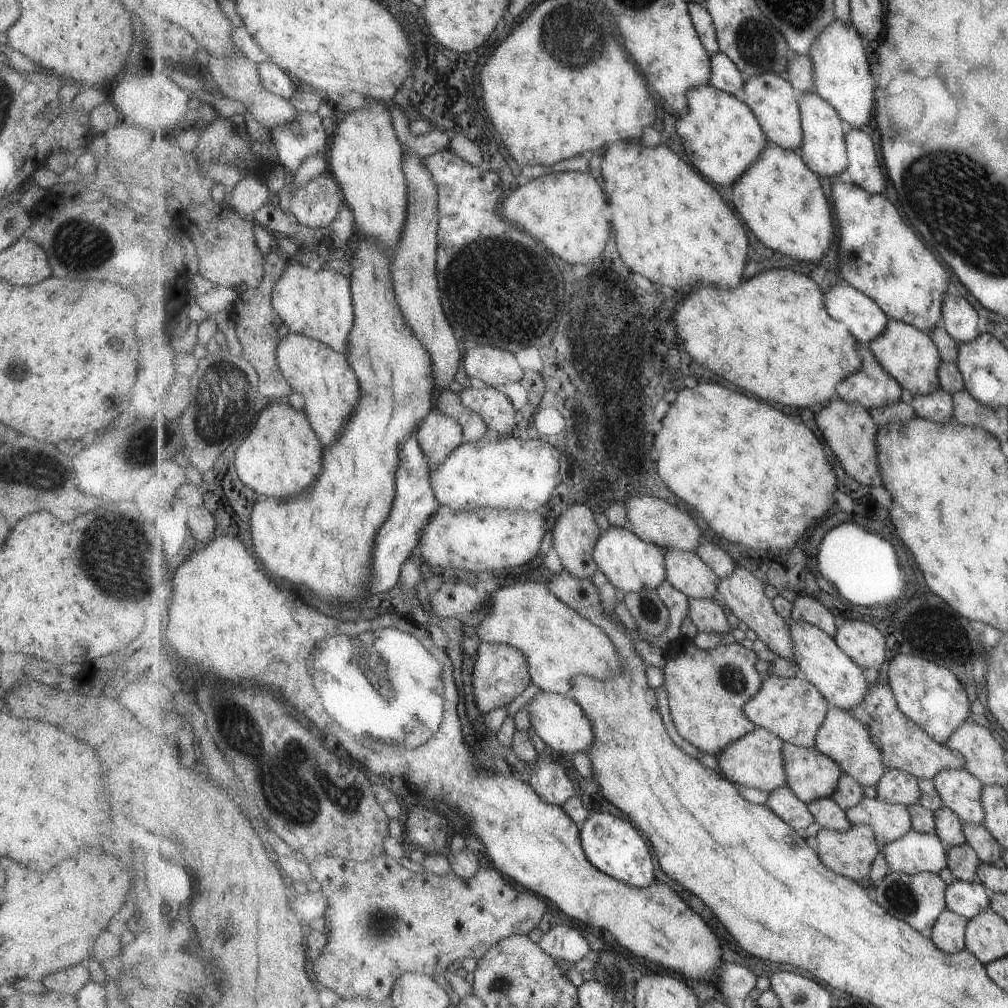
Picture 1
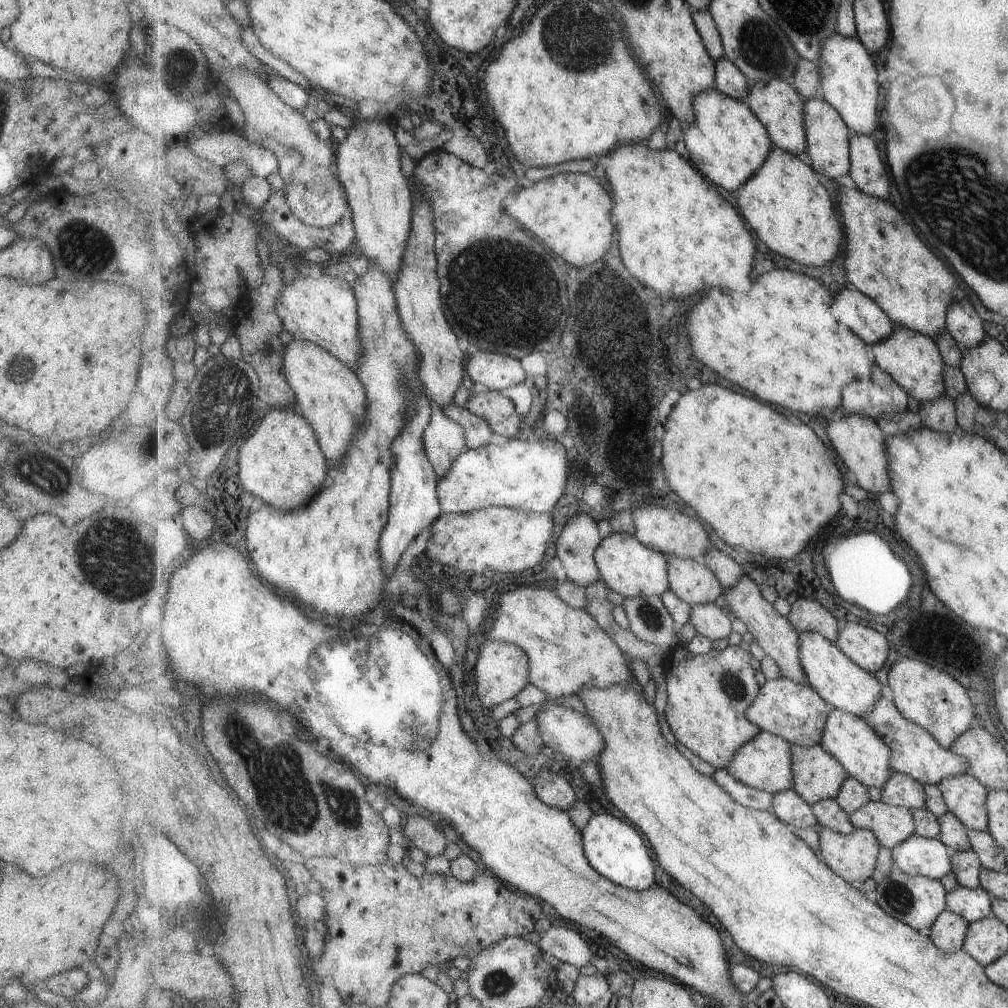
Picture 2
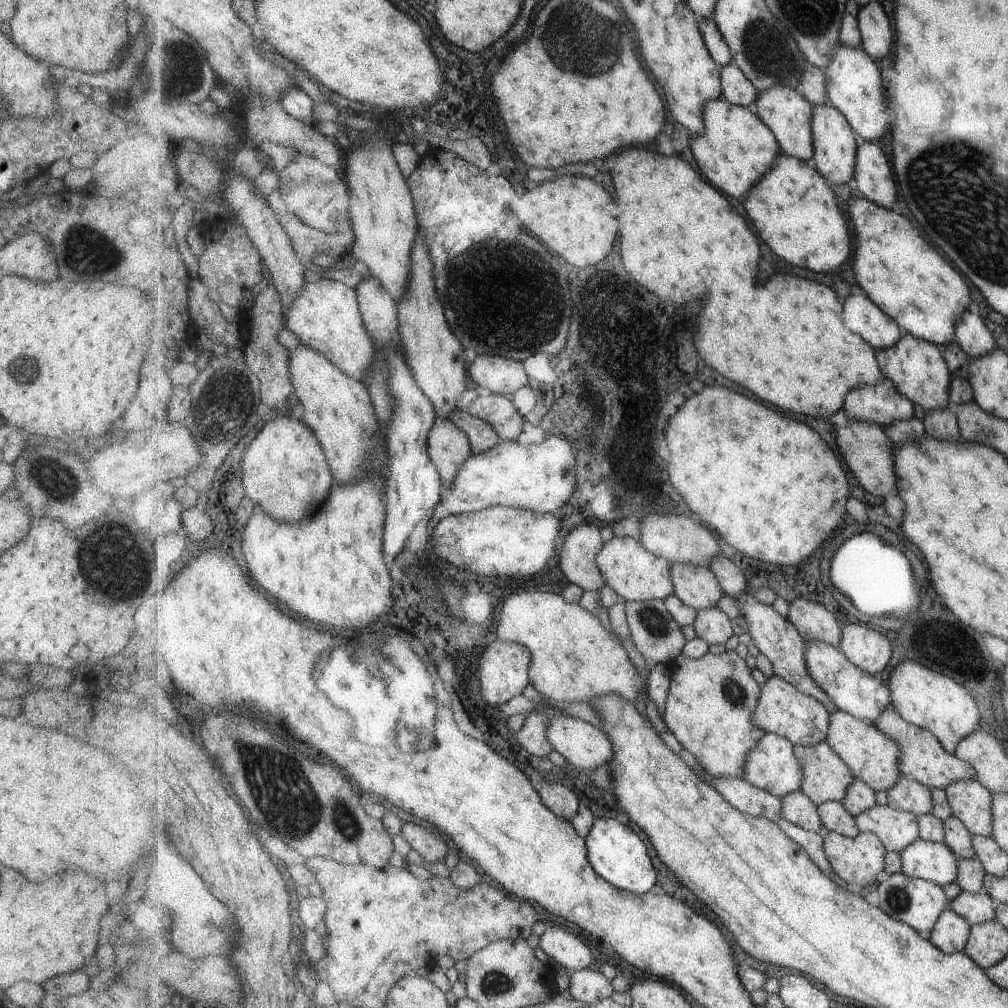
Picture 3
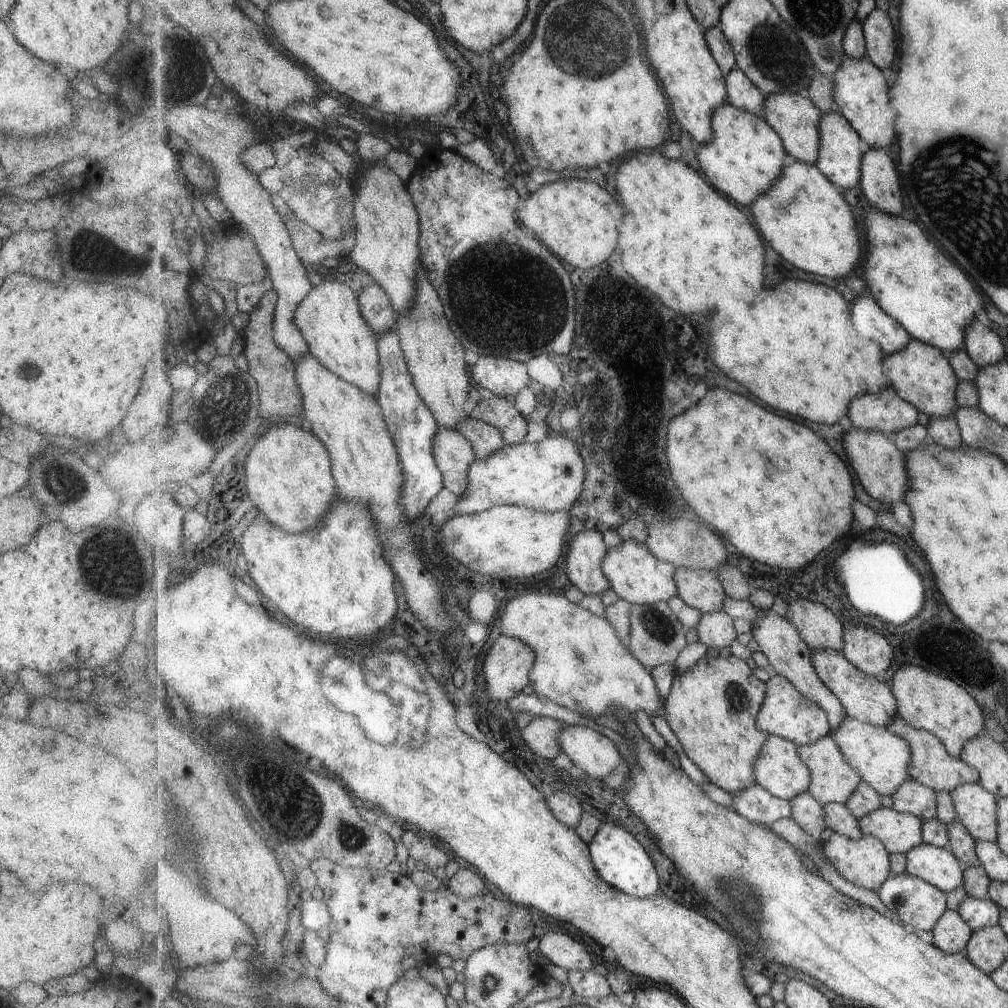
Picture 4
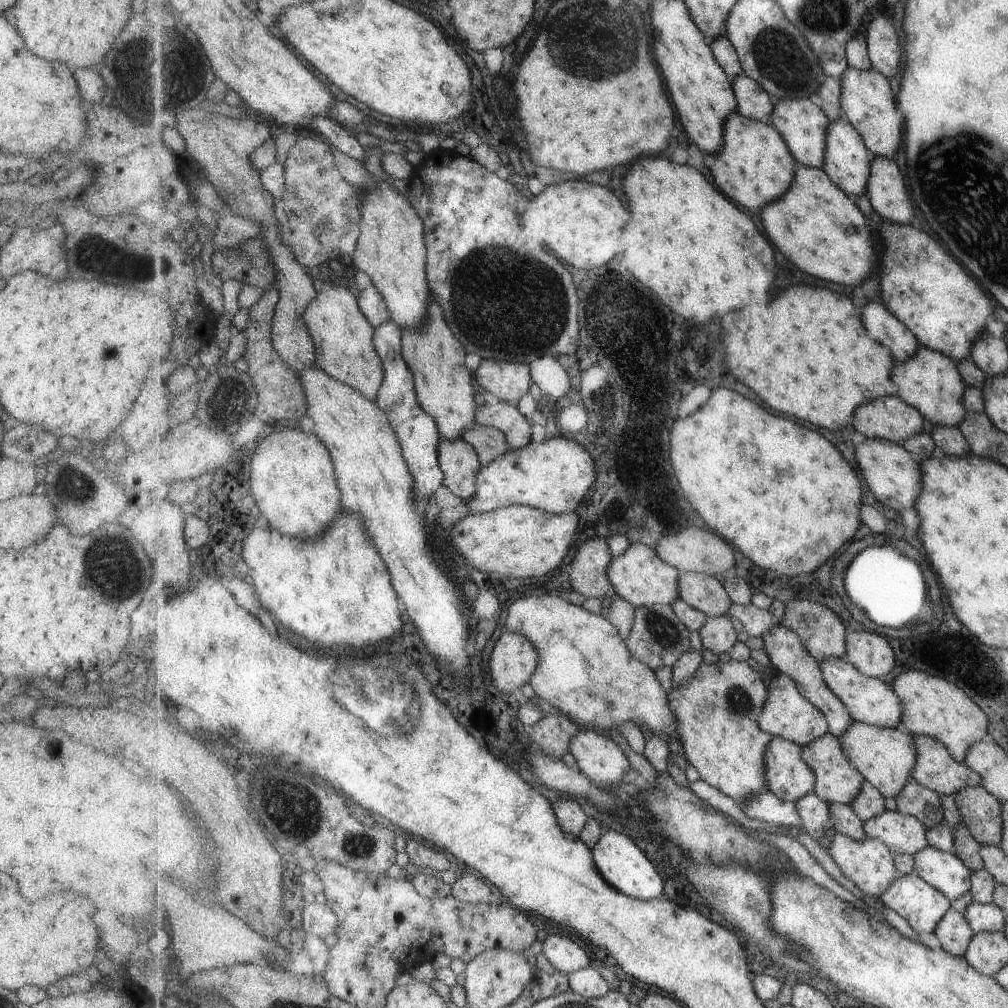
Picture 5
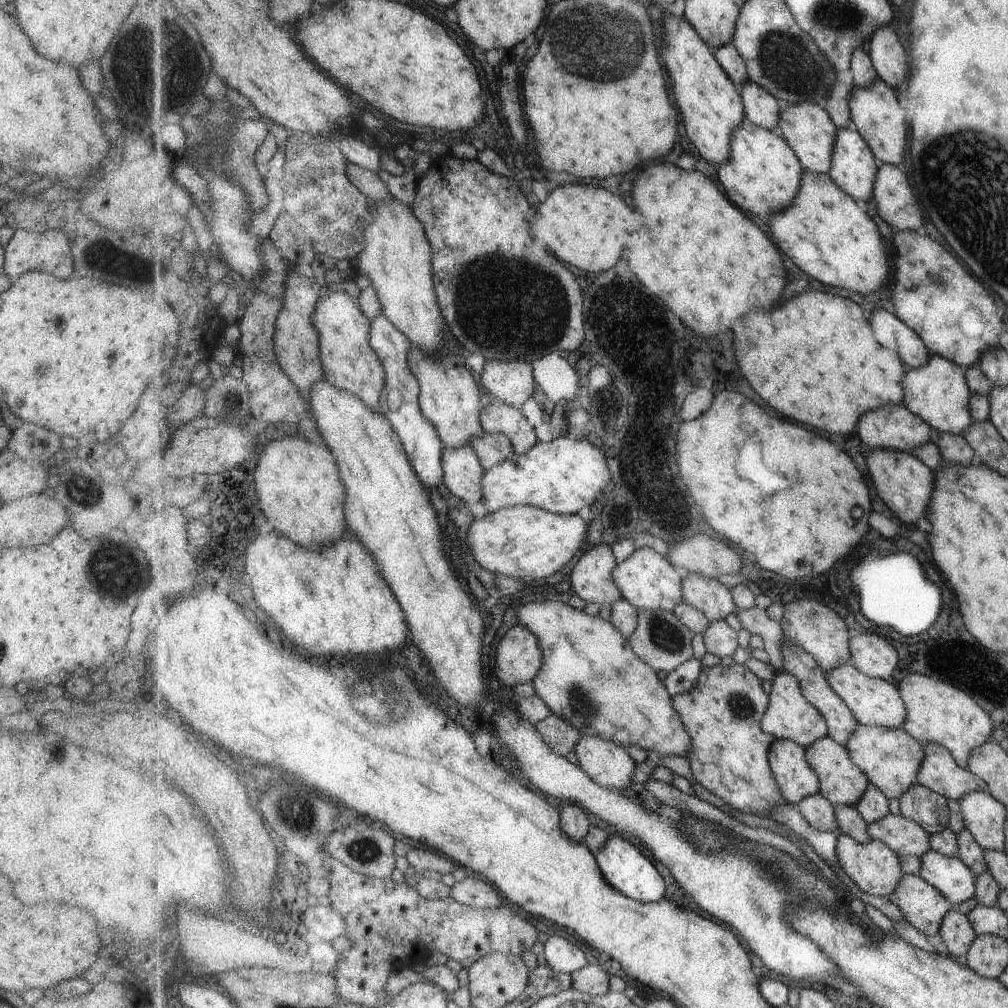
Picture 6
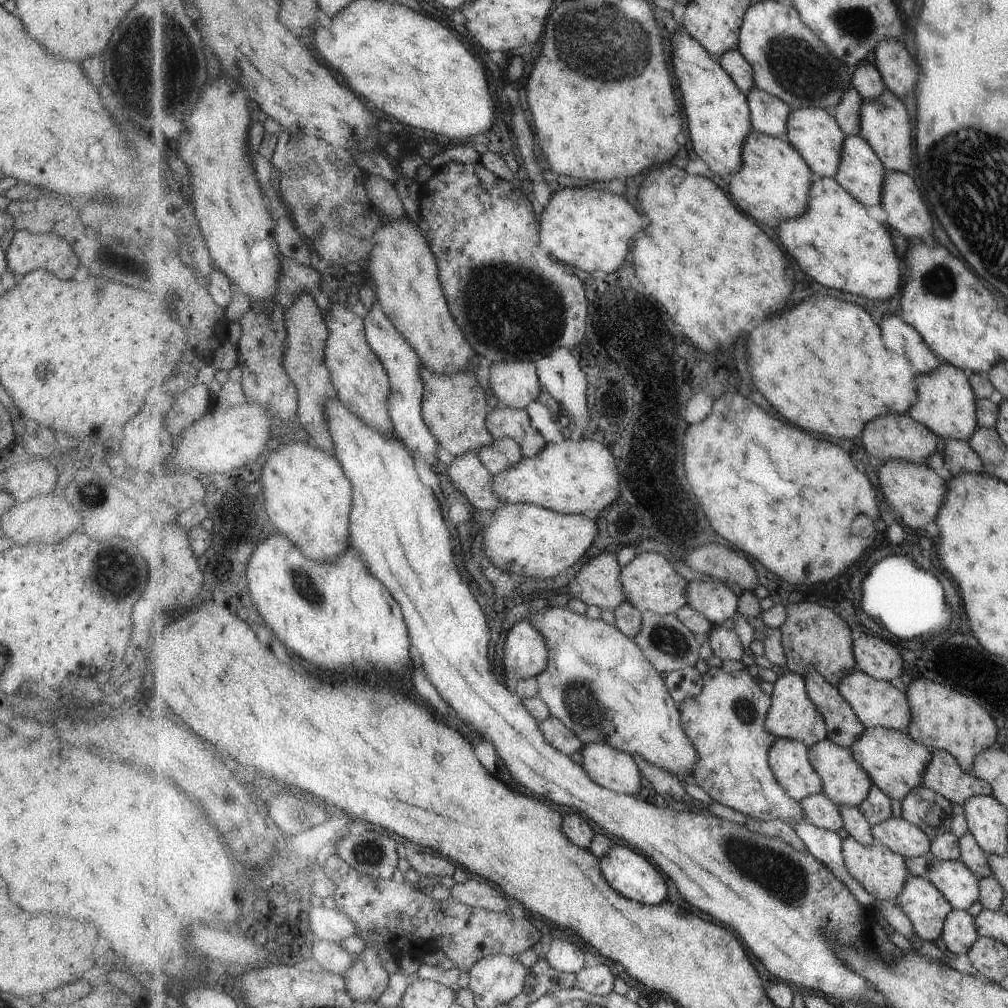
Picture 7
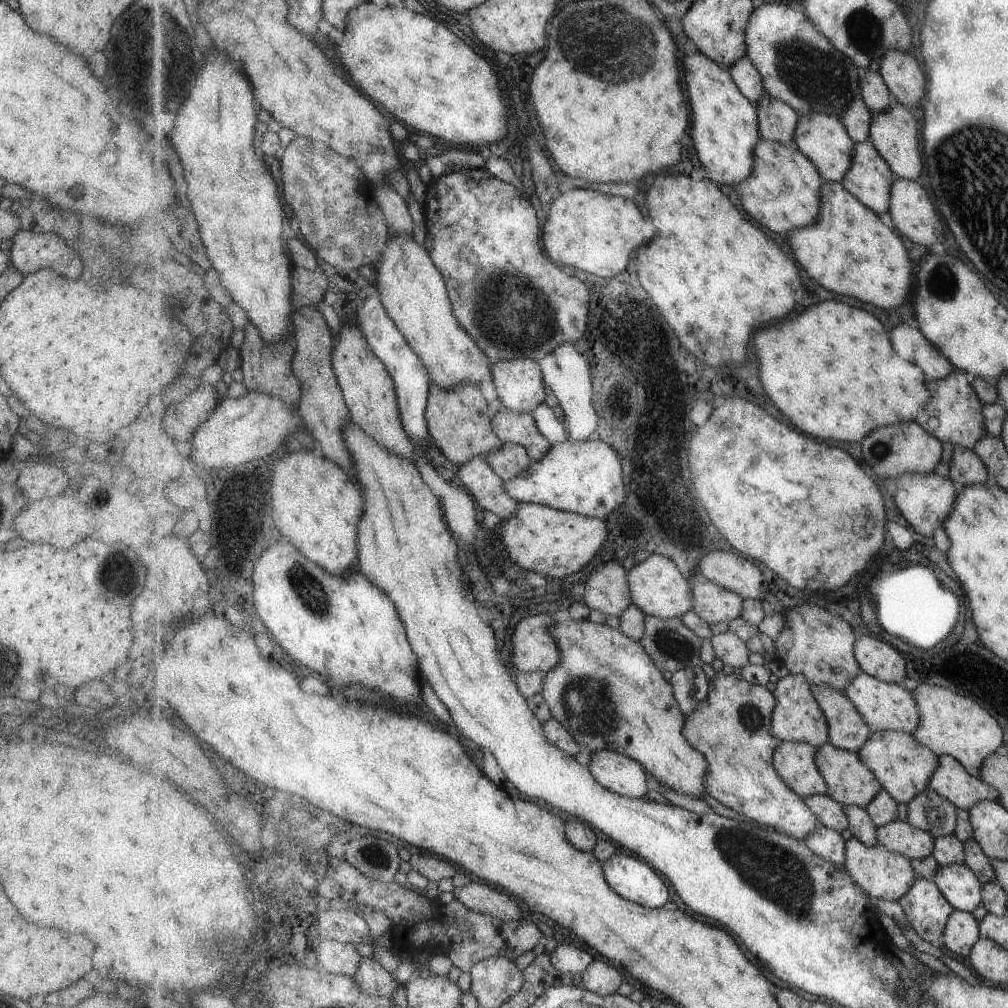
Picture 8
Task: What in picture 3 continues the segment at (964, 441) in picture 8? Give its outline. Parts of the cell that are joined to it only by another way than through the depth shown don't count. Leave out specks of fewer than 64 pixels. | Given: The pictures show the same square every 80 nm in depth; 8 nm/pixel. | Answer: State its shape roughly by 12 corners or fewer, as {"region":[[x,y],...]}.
{"region":[[906,333],[877,352],[885,377],[924,410],[950,406],[944,348]]}

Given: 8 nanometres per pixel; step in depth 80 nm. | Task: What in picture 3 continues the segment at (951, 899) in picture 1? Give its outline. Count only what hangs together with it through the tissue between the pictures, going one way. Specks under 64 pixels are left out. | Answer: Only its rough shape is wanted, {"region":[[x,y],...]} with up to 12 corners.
{"region":[[960,891],[951,908],[971,926],[995,920],[987,893]]}

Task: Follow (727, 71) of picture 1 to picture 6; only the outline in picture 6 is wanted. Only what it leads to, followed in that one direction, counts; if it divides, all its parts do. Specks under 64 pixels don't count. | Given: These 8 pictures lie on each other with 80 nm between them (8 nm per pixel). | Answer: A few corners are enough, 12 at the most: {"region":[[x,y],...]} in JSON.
{"region":[[751,80],[741,96],[745,119],[778,130],[790,105]]}

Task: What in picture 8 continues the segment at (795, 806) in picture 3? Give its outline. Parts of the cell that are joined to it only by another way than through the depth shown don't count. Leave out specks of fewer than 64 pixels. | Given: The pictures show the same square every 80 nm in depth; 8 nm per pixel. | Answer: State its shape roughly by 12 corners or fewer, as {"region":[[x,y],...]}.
{"region":[[828,794],[807,797],[820,825],[839,832],[850,822],[845,806]]}

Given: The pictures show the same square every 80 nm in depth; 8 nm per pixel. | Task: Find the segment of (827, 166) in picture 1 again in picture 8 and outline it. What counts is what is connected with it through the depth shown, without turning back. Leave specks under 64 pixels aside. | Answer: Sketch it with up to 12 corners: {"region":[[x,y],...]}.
{"region":[[871,140],[856,142],[842,183],[877,214],[896,177]]}

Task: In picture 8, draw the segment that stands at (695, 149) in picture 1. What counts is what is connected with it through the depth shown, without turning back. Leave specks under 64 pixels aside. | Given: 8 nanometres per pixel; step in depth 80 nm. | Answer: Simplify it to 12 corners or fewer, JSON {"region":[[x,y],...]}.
{"region":[[761,139],[739,184],[773,232],[817,222],[825,180],[796,144]]}

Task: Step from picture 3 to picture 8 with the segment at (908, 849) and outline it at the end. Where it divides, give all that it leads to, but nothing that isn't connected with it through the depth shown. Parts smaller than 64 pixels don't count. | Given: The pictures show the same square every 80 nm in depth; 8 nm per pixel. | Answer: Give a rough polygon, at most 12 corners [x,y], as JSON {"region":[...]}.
{"region":[[965,864],[940,865],[933,880],[957,910],[971,913],[982,884]]}

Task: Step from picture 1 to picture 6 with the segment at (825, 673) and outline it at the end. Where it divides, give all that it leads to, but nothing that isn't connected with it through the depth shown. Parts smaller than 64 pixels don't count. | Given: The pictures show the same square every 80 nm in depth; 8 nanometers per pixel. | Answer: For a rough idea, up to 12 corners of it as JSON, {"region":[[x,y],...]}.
{"region":[[849,663],[826,675],[859,724],[897,729],[899,687]]}

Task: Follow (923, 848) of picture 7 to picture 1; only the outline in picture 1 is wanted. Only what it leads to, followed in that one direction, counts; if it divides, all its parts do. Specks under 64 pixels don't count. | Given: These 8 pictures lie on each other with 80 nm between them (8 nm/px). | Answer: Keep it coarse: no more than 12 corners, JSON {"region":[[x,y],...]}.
{"region":[[865,797],[846,813],[881,846],[913,829],[908,806]]}

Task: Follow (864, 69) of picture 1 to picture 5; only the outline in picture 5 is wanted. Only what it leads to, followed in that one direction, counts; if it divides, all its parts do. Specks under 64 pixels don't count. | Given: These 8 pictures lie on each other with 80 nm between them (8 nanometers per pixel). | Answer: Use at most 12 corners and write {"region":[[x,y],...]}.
{"region":[[847,67],[841,104],[876,156],[905,132],[889,78]]}

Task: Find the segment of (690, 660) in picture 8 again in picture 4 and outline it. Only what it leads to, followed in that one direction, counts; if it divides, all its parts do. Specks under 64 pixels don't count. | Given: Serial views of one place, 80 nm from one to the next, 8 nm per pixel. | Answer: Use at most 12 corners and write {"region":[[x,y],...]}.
{"region":[[668,602],[632,605],[630,651],[649,670],[687,643]]}

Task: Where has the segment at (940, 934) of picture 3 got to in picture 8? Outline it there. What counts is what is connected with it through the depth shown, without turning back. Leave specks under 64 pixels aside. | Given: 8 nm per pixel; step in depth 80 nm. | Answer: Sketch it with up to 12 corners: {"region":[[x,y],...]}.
{"region":[[955,909],[942,942],[968,956],[980,936],[970,912]]}

